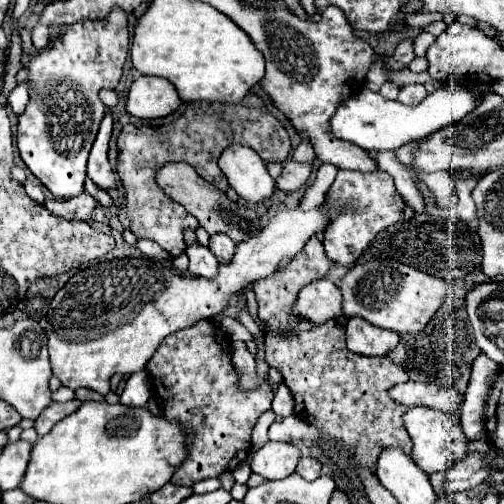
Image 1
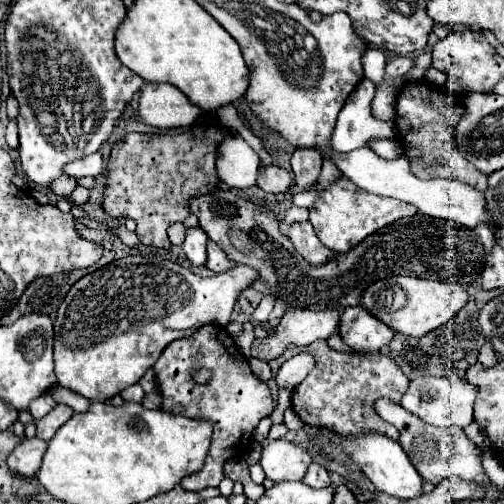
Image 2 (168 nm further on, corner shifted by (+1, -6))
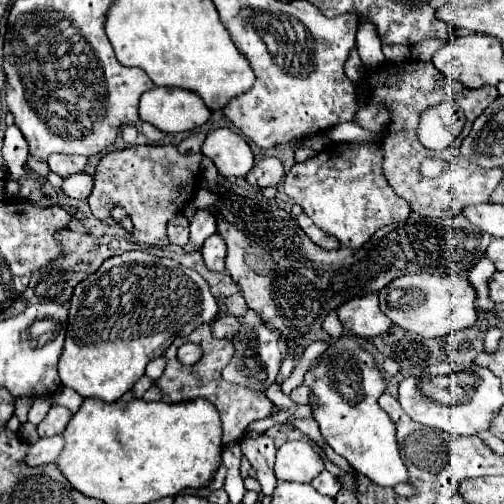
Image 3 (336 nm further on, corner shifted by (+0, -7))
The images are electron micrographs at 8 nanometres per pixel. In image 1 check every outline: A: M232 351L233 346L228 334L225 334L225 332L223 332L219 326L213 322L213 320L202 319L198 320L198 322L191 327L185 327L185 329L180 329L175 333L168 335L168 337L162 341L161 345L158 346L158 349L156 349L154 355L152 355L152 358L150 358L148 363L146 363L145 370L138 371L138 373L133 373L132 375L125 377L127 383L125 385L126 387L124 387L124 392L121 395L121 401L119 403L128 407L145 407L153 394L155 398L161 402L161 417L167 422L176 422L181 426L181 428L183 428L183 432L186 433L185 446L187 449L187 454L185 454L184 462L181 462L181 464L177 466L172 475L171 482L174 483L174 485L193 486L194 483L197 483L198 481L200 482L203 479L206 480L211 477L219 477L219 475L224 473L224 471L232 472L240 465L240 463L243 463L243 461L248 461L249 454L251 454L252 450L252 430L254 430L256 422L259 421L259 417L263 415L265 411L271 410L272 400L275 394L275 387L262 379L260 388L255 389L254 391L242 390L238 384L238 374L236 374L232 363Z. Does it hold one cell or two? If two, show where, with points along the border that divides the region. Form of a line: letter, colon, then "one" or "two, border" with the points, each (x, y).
A: two, border (144, 370), (152, 380), (153, 393)

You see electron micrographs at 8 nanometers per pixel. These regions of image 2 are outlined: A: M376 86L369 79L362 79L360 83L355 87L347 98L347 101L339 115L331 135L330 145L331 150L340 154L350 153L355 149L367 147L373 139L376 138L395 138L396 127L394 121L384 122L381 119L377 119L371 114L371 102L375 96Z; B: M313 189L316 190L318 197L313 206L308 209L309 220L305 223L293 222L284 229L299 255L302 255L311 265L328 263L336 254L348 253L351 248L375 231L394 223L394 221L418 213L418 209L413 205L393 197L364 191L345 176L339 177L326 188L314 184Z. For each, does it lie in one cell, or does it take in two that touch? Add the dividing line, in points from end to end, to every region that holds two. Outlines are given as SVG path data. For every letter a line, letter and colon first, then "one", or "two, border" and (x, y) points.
A: one
B: two, border (308, 221), (318, 238), (336, 253)

